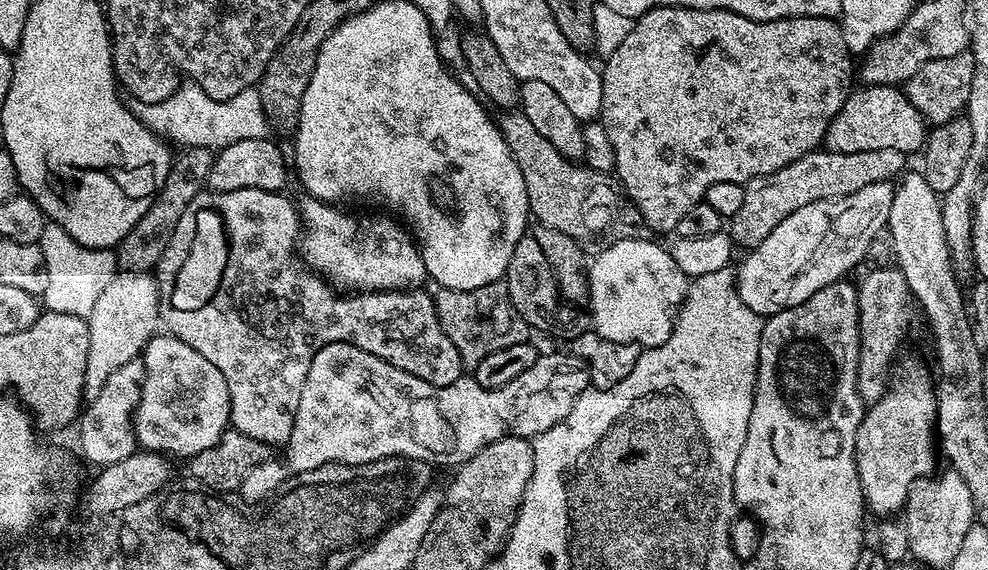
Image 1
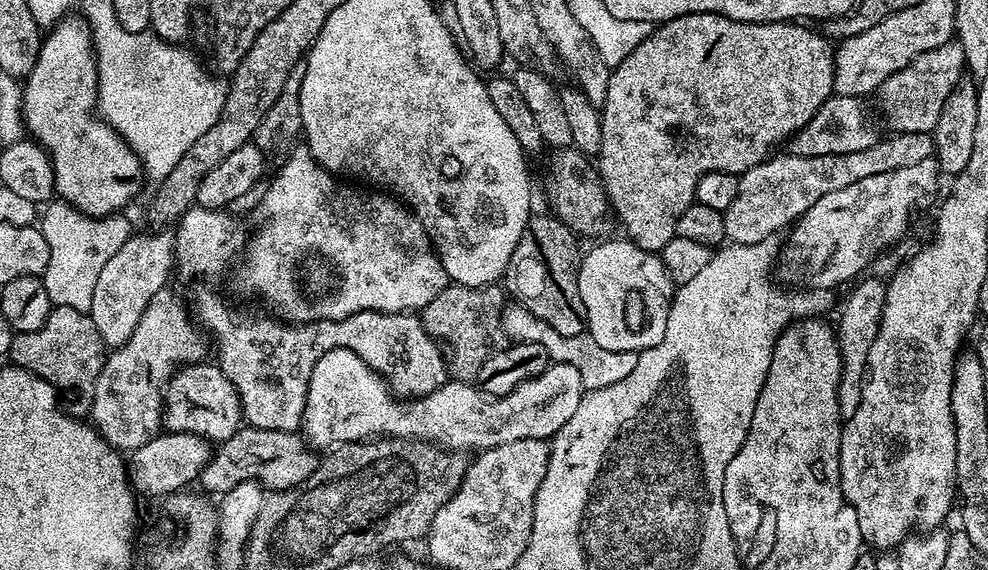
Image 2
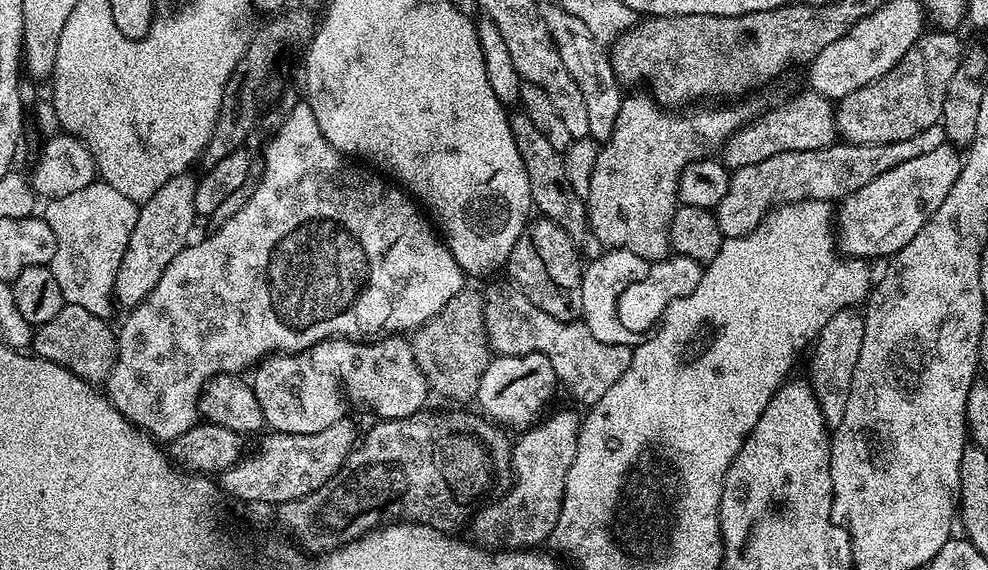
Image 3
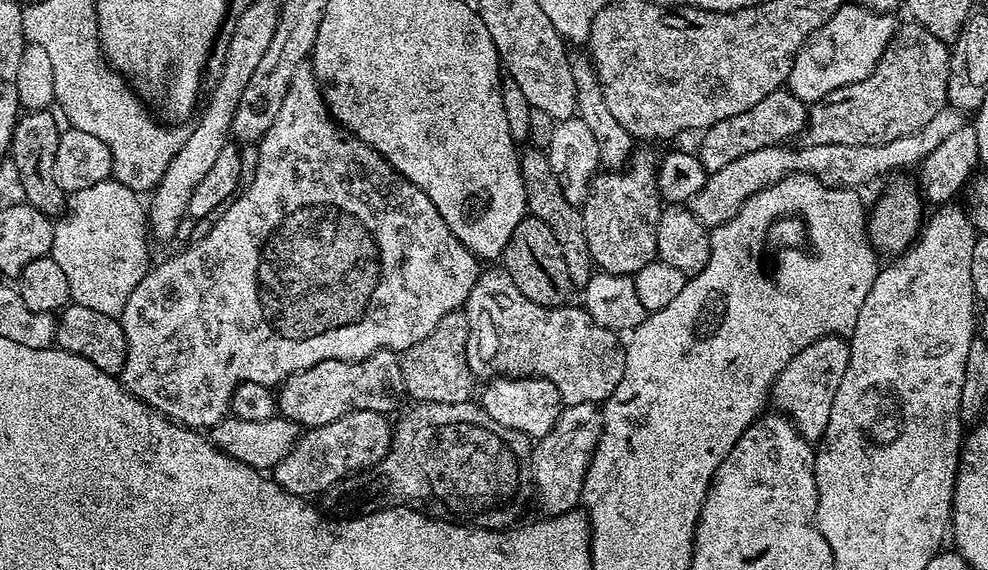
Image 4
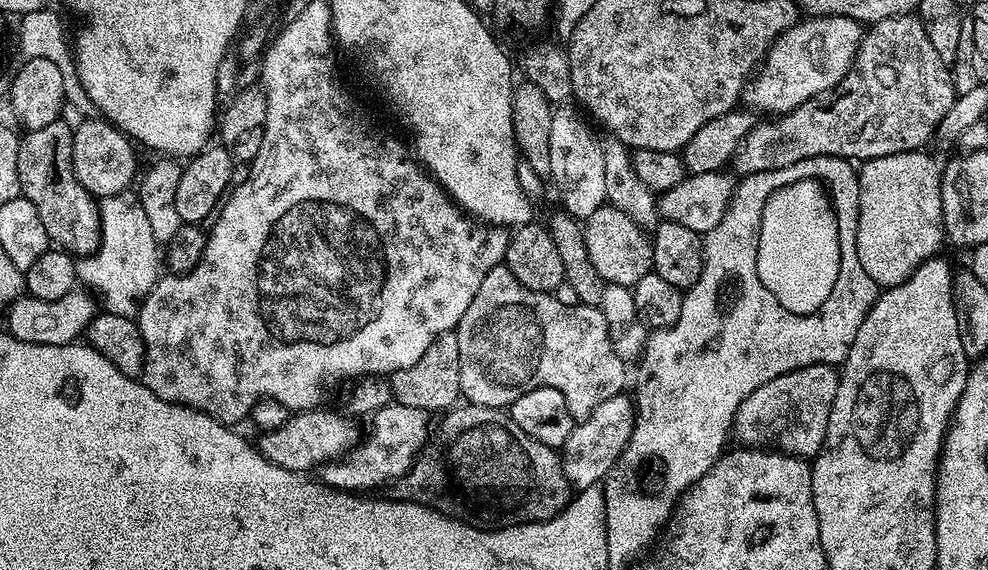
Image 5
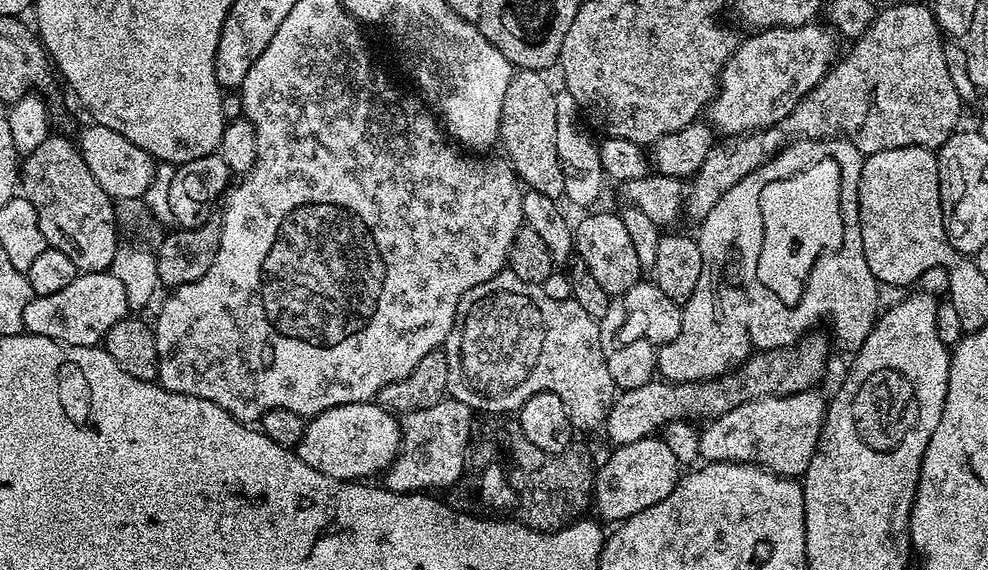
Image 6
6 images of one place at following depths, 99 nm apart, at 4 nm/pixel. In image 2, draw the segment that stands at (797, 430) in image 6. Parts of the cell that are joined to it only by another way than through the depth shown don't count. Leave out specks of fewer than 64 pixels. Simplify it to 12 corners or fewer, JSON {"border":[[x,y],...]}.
{"border":[[863,280],[834,324],[844,369],[838,406],[858,410],[885,281]]}

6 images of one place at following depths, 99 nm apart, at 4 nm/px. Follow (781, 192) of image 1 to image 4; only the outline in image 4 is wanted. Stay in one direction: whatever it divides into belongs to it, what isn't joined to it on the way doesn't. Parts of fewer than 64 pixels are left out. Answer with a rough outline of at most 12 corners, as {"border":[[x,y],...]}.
{"border":[[946,106],[914,134],[870,146],[754,150],[691,200],[711,230],[794,172],[829,188],[919,165],[965,113]]}

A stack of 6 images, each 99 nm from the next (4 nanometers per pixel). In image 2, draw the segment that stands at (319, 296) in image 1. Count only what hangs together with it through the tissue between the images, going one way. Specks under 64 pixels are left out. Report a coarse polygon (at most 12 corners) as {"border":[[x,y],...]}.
{"border":[[193,206],[174,276],[251,427],[297,431],[335,348],[401,398],[448,383],[419,315],[239,316],[220,279],[239,218]]}

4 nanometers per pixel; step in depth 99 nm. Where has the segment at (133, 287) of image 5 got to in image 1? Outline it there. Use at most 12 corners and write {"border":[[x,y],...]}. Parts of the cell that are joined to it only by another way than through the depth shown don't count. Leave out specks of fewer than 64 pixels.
{"border":[[57,224],[38,241],[43,307],[87,319],[118,271],[116,253],[82,247]]}

